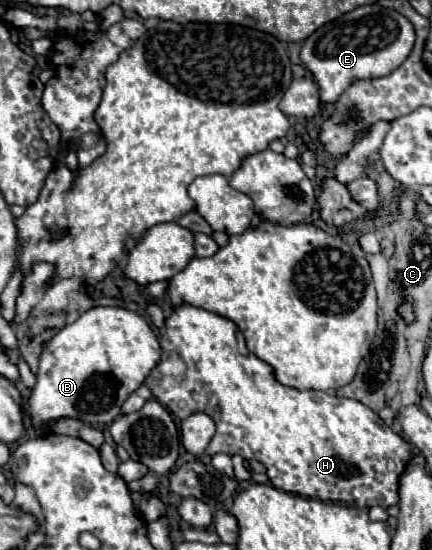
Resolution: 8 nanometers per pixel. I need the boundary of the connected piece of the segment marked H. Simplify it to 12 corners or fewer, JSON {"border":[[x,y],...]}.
{"border":[[230,319],[164,323],[182,381],[144,385],[214,419],[206,455],[276,489],[398,505],[410,443],[360,401],[280,385]]}

